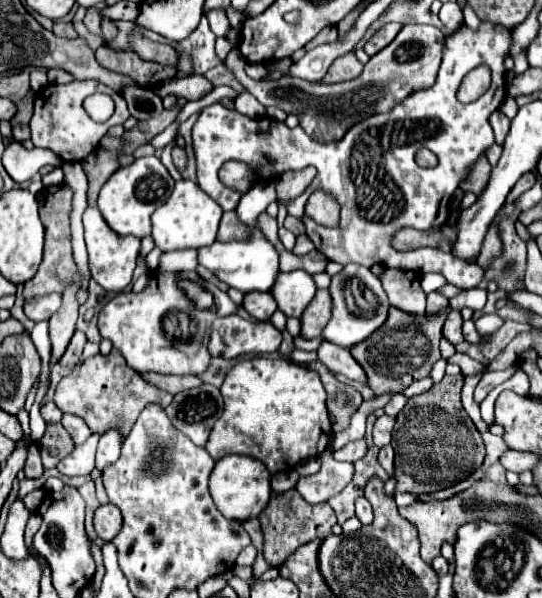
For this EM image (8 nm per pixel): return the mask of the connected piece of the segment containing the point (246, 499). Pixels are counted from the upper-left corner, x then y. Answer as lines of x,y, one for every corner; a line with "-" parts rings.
229,454
215,462
215,468
209,478
209,492
211,492
211,498
217,506
217,510
225,518
245,522
249,518
259,516
263,512
263,508
267,506
269,496
271,496
269,480
271,480
271,474
265,468
265,464
261,464
259,460
253,460
251,456

